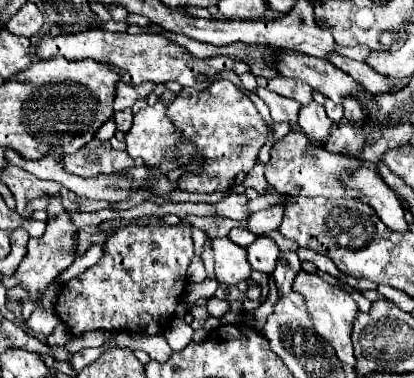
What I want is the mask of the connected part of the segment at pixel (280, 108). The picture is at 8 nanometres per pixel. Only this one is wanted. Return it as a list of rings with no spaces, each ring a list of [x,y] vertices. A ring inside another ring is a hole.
[[[260,86],[254,88],[252,92],[254,92],[258,98],[262,98],[262,100],[266,102],[266,106],[268,106],[270,112],[272,112],[274,122],[288,122],[290,126],[296,126],[300,102],[296,102],[296,100],[292,100],[292,98],[278,96],[278,94],[272,94],[270,90],[260,88]]]

